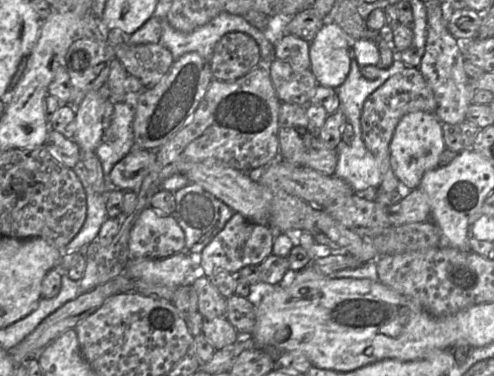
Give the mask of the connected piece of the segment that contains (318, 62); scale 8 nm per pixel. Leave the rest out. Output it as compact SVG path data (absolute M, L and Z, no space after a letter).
M325 20L309 43L310 70L319 85L336 88L350 70L350 39L334 22Z

